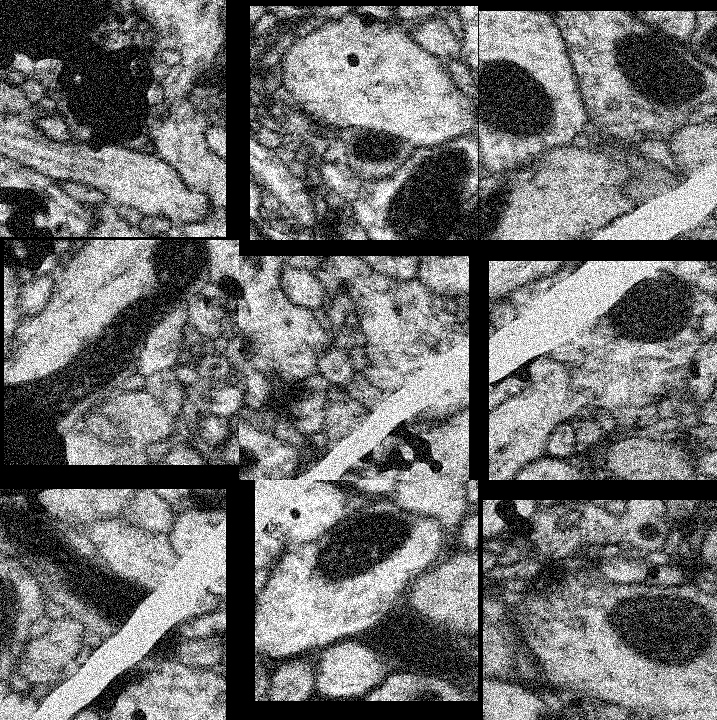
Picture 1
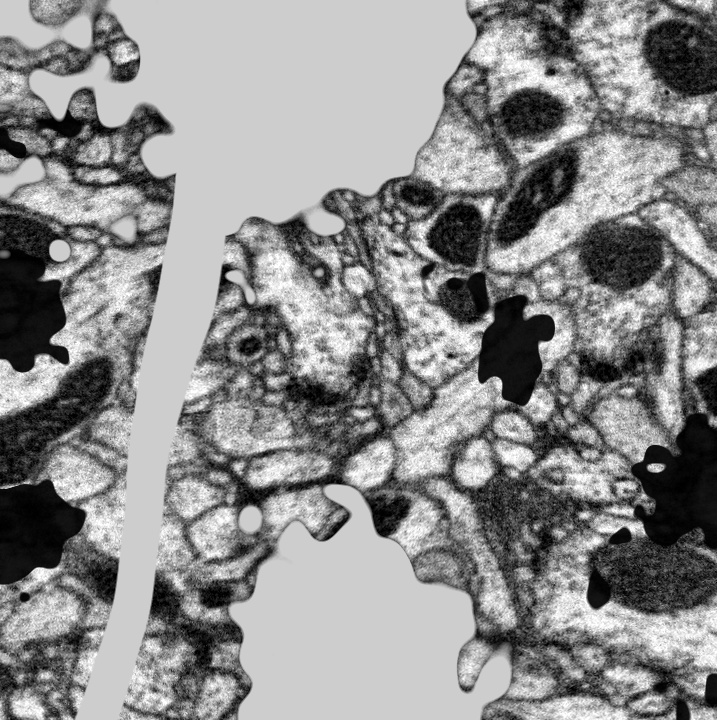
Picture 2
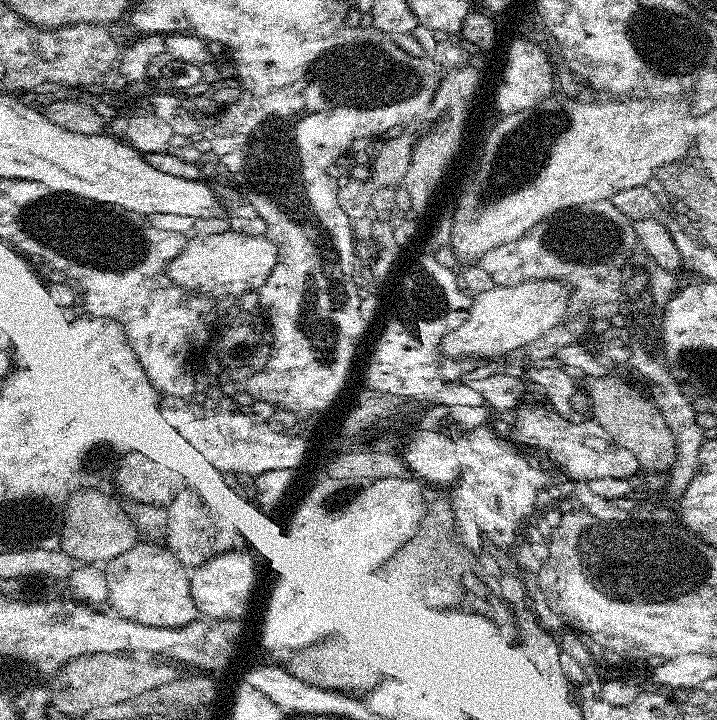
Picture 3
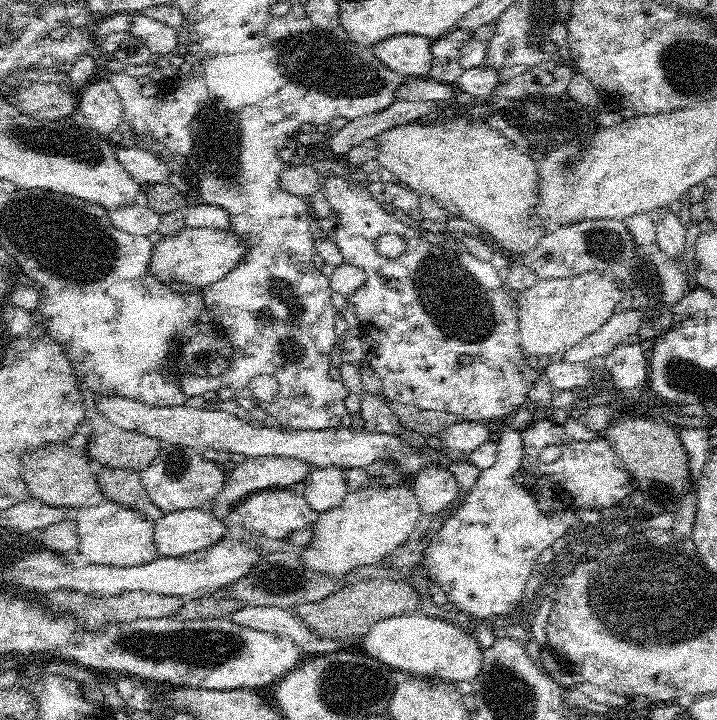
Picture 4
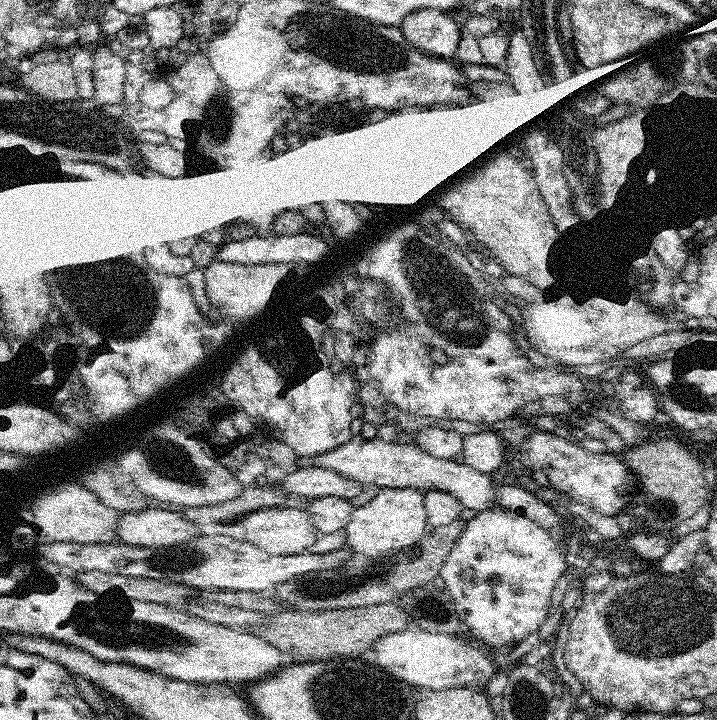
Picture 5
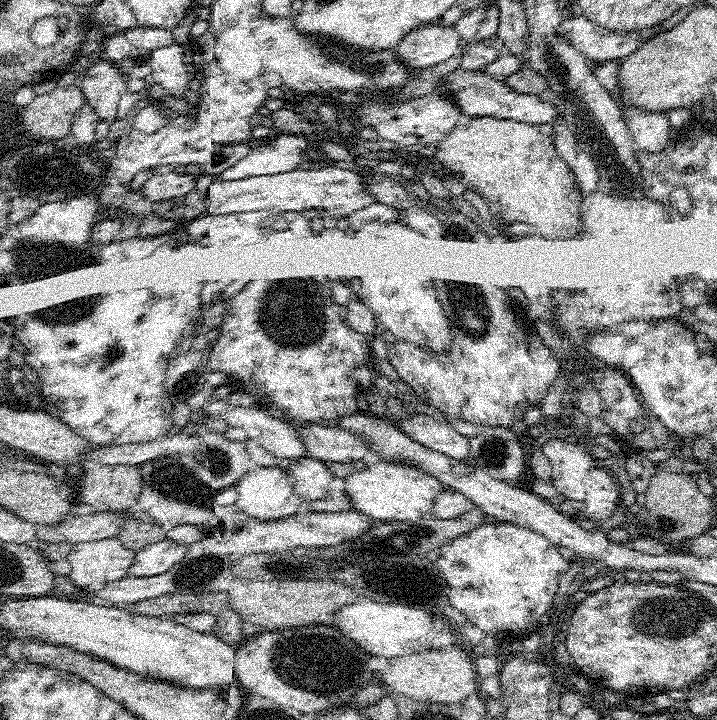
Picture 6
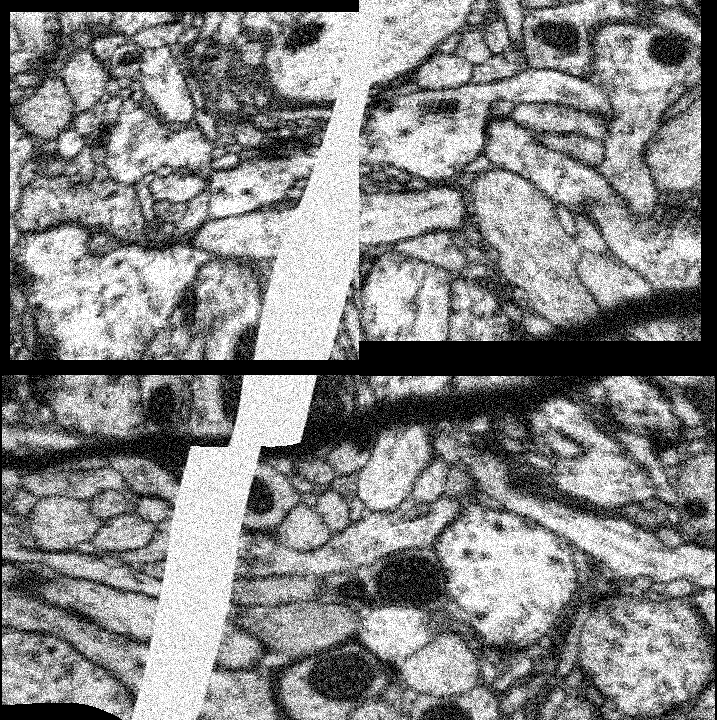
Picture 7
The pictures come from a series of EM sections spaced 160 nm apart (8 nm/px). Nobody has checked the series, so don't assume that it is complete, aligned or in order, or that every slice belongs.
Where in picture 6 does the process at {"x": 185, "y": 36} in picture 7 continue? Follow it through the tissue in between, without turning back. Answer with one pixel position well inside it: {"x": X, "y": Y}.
{"x": 152, "y": 39}

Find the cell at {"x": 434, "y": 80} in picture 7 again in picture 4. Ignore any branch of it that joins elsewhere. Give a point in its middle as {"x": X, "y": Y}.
{"x": 409, "y": 56}

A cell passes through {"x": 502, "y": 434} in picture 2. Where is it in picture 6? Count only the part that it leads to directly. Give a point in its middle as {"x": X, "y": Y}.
{"x": 439, "y": 436}

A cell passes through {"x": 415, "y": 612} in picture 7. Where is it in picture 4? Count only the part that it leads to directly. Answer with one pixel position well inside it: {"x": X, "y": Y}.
{"x": 428, "y": 647}

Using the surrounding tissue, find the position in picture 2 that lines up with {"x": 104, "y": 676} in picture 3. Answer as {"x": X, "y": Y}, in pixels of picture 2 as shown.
{"x": 57, "y": 603}

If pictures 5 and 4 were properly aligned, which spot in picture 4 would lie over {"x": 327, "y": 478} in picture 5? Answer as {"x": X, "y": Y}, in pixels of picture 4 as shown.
{"x": 319, "y": 459}

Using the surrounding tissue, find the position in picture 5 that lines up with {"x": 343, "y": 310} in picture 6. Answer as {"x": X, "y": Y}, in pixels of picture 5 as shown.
{"x": 329, "y": 336}

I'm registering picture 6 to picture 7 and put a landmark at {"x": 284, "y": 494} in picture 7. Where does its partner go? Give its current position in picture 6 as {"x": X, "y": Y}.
{"x": 252, "y": 460}

